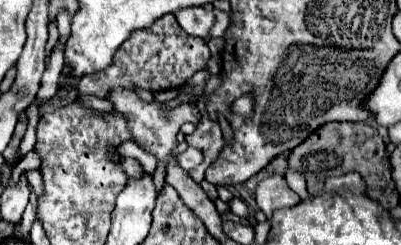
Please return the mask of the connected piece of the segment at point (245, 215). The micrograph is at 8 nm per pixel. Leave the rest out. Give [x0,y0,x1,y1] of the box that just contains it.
[228,197,250,220]

